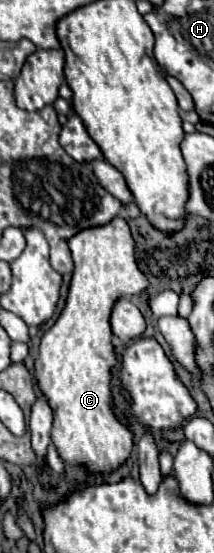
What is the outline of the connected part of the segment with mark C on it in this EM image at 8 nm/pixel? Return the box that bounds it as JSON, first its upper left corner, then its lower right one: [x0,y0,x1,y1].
[34,215,150,473]

